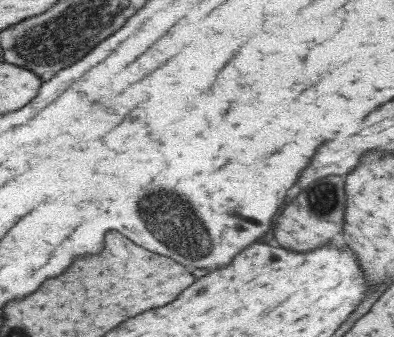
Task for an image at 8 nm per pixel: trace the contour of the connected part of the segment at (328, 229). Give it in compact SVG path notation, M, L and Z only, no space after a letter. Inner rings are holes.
M324 177L316 183L308 185L300 191L294 203L288 203L276 223L274 223L274 239L280 247L288 251L312 251L320 245L328 243L336 233L342 231L342 215L344 215L344 183L340 177Z

